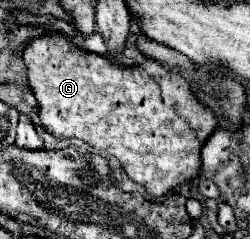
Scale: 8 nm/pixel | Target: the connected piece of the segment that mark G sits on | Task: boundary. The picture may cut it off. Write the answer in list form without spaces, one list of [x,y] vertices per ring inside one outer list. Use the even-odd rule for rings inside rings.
[[[60,33],[30,41],[24,49],[24,61],[28,67],[30,89],[40,107],[42,125],[54,137],[78,137],[110,155],[116,155],[126,175],[144,185],[154,197],[162,197],[200,175],[200,149],[216,129],[218,117],[192,93],[190,83],[182,75],[166,69],[158,61],[146,61],[146,65],[136,67],[118,65],[98,53],[84,51]]]

